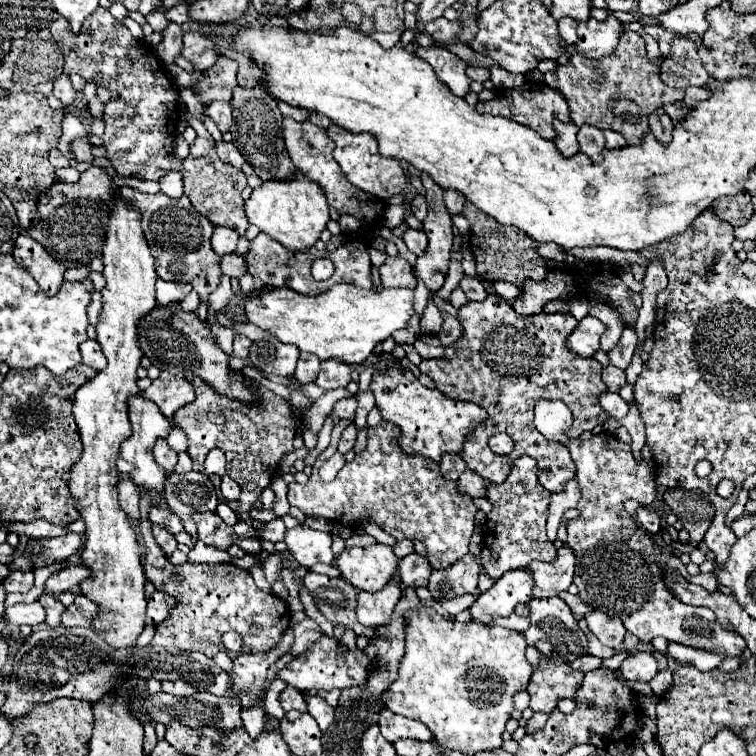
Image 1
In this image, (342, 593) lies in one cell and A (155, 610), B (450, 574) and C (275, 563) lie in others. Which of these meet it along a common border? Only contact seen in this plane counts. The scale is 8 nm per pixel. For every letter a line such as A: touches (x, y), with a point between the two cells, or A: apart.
A: apart
B: apart
C: apart

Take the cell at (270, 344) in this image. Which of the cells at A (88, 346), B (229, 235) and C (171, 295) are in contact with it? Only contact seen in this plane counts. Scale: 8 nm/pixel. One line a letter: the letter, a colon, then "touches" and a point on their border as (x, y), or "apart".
A: apart
B: apart
C: apart

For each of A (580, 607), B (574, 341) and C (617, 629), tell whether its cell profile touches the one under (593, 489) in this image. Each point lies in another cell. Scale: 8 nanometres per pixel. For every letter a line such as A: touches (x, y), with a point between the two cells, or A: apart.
A: touches (584, 601)
B: apart
C: touches (611, 615)

